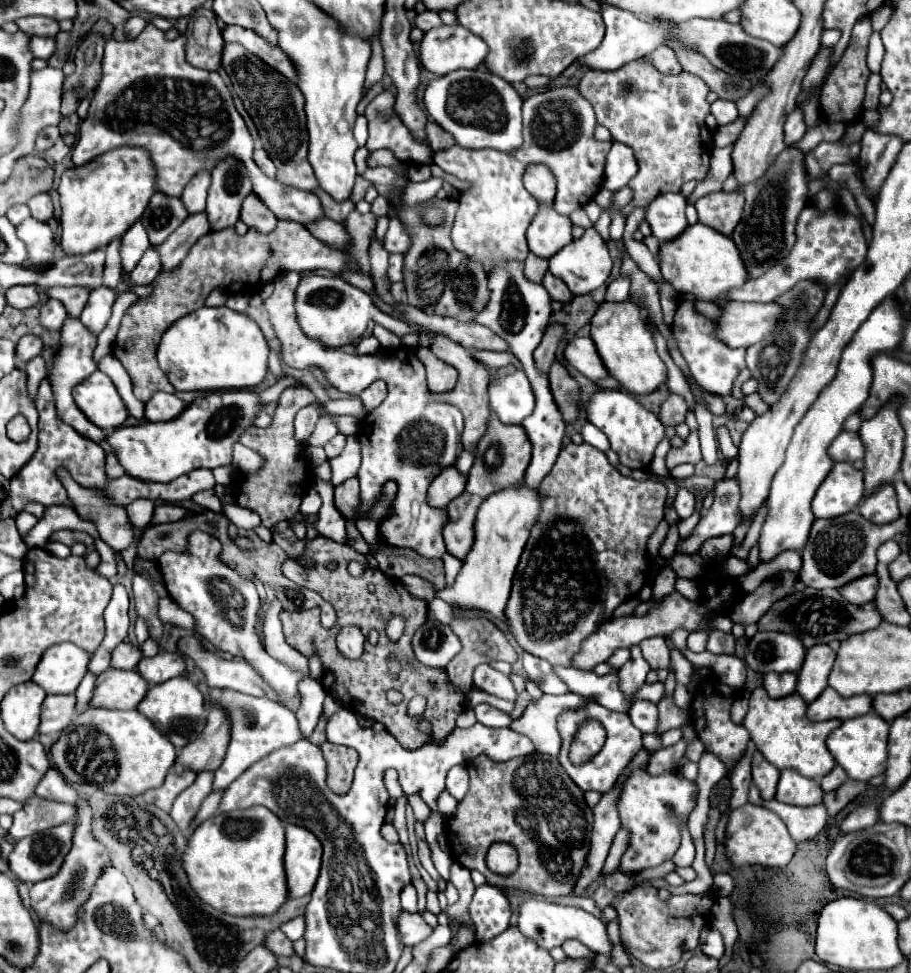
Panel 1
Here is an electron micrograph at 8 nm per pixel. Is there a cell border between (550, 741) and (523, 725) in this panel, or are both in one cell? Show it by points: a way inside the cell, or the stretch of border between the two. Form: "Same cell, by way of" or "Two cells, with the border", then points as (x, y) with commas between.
Same cell, by way of (539, 726)

